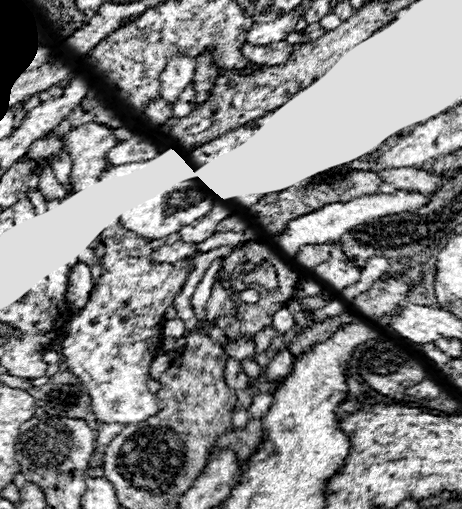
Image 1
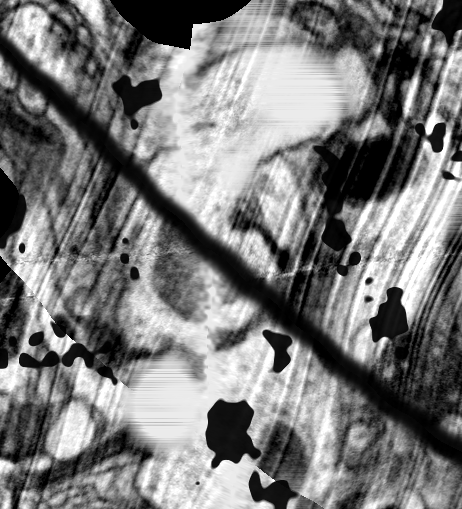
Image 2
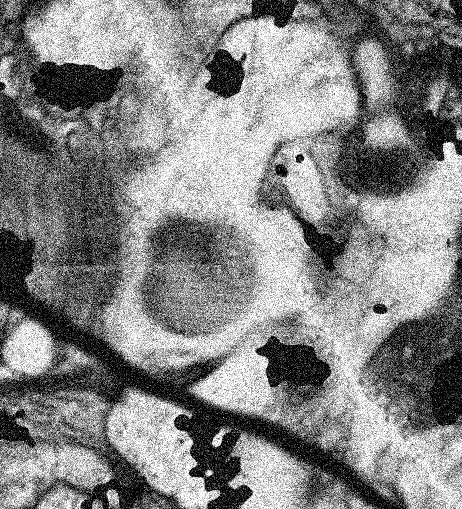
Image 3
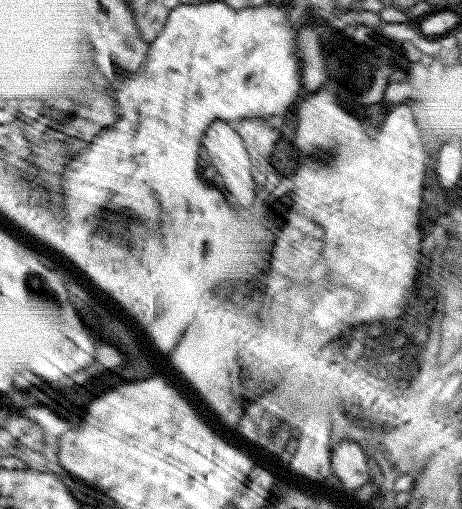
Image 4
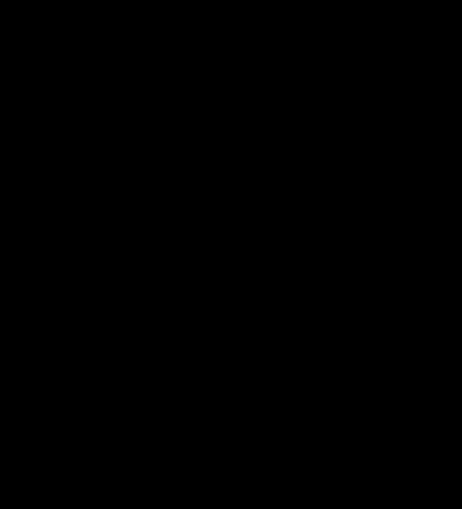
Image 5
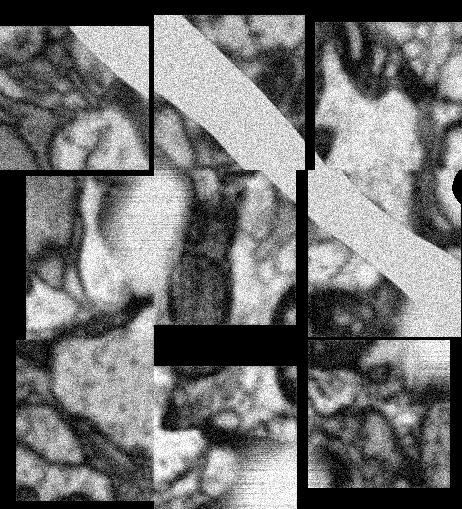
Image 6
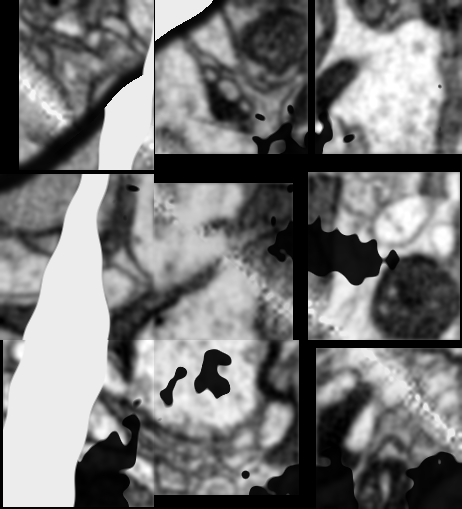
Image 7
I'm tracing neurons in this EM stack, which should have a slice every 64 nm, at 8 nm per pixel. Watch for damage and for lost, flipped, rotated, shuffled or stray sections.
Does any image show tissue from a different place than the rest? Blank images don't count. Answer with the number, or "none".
1

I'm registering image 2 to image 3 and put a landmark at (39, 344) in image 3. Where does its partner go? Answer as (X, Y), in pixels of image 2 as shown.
(80, 424)

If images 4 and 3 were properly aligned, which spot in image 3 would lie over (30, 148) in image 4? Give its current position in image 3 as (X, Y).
(94, 150)

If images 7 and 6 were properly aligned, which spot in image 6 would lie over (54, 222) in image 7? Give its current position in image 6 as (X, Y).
(49, 256)

